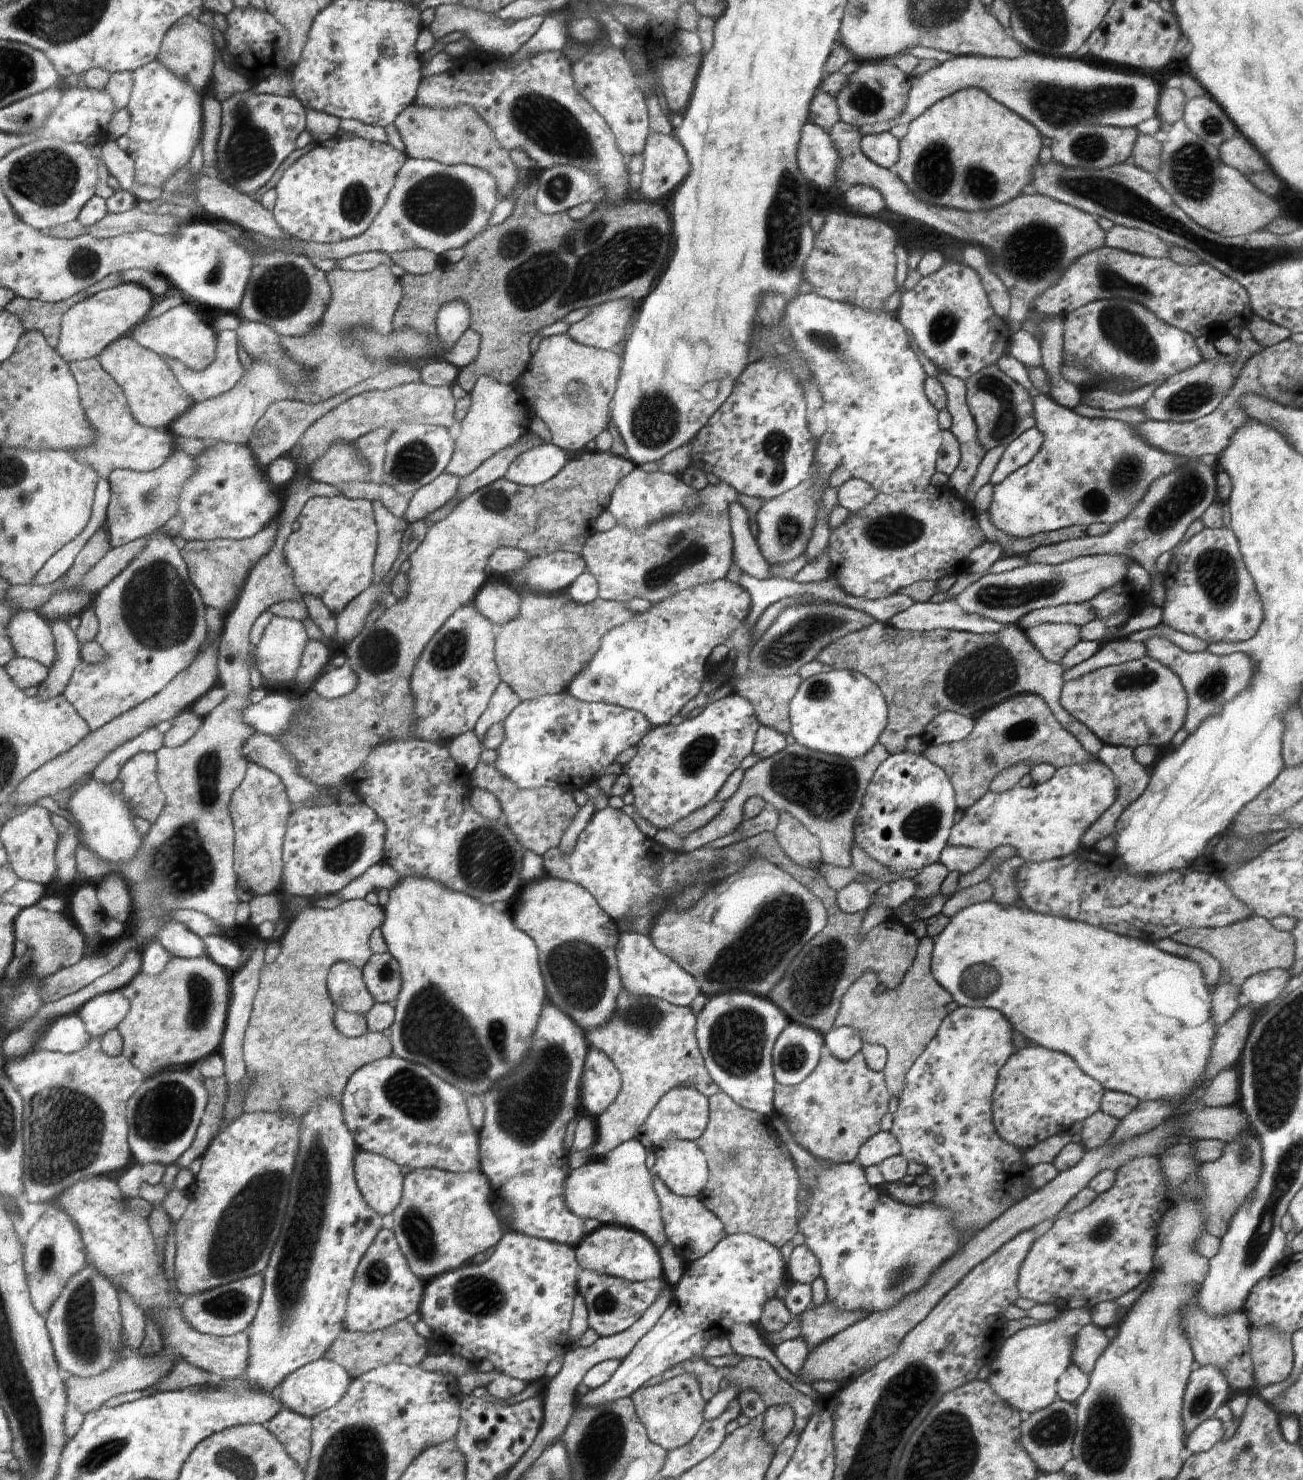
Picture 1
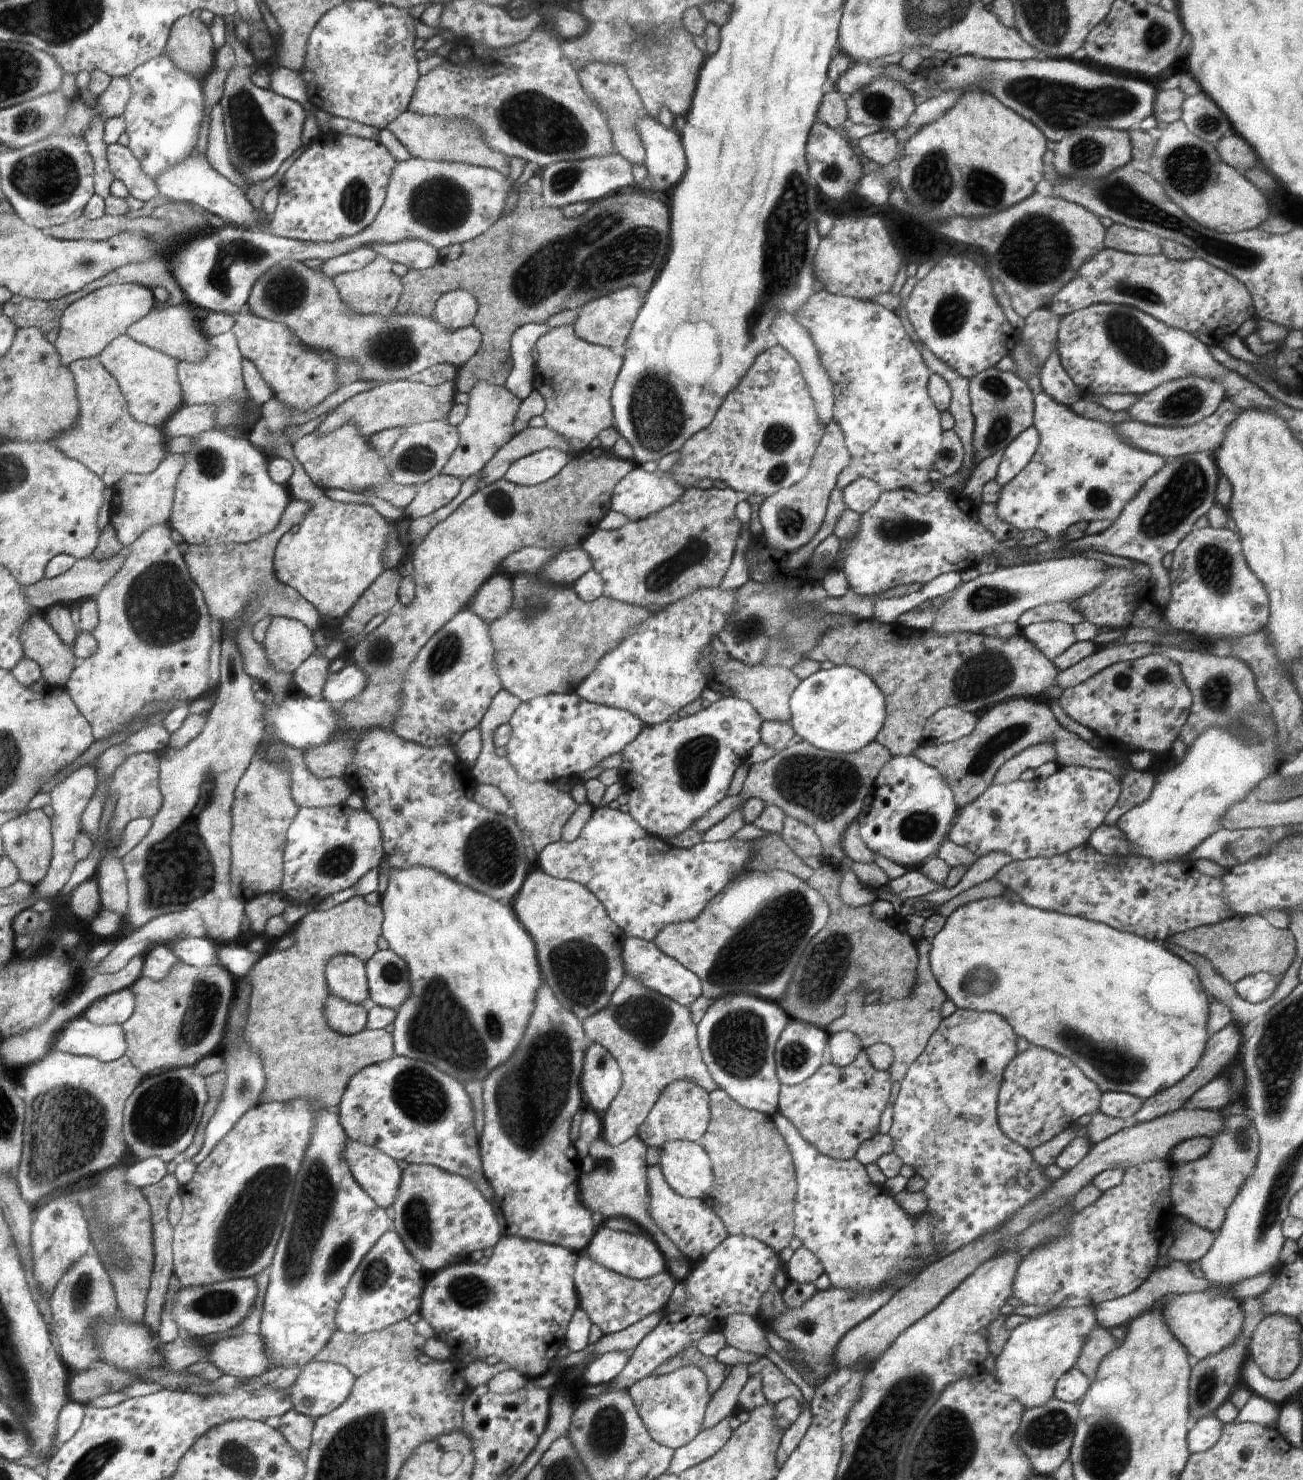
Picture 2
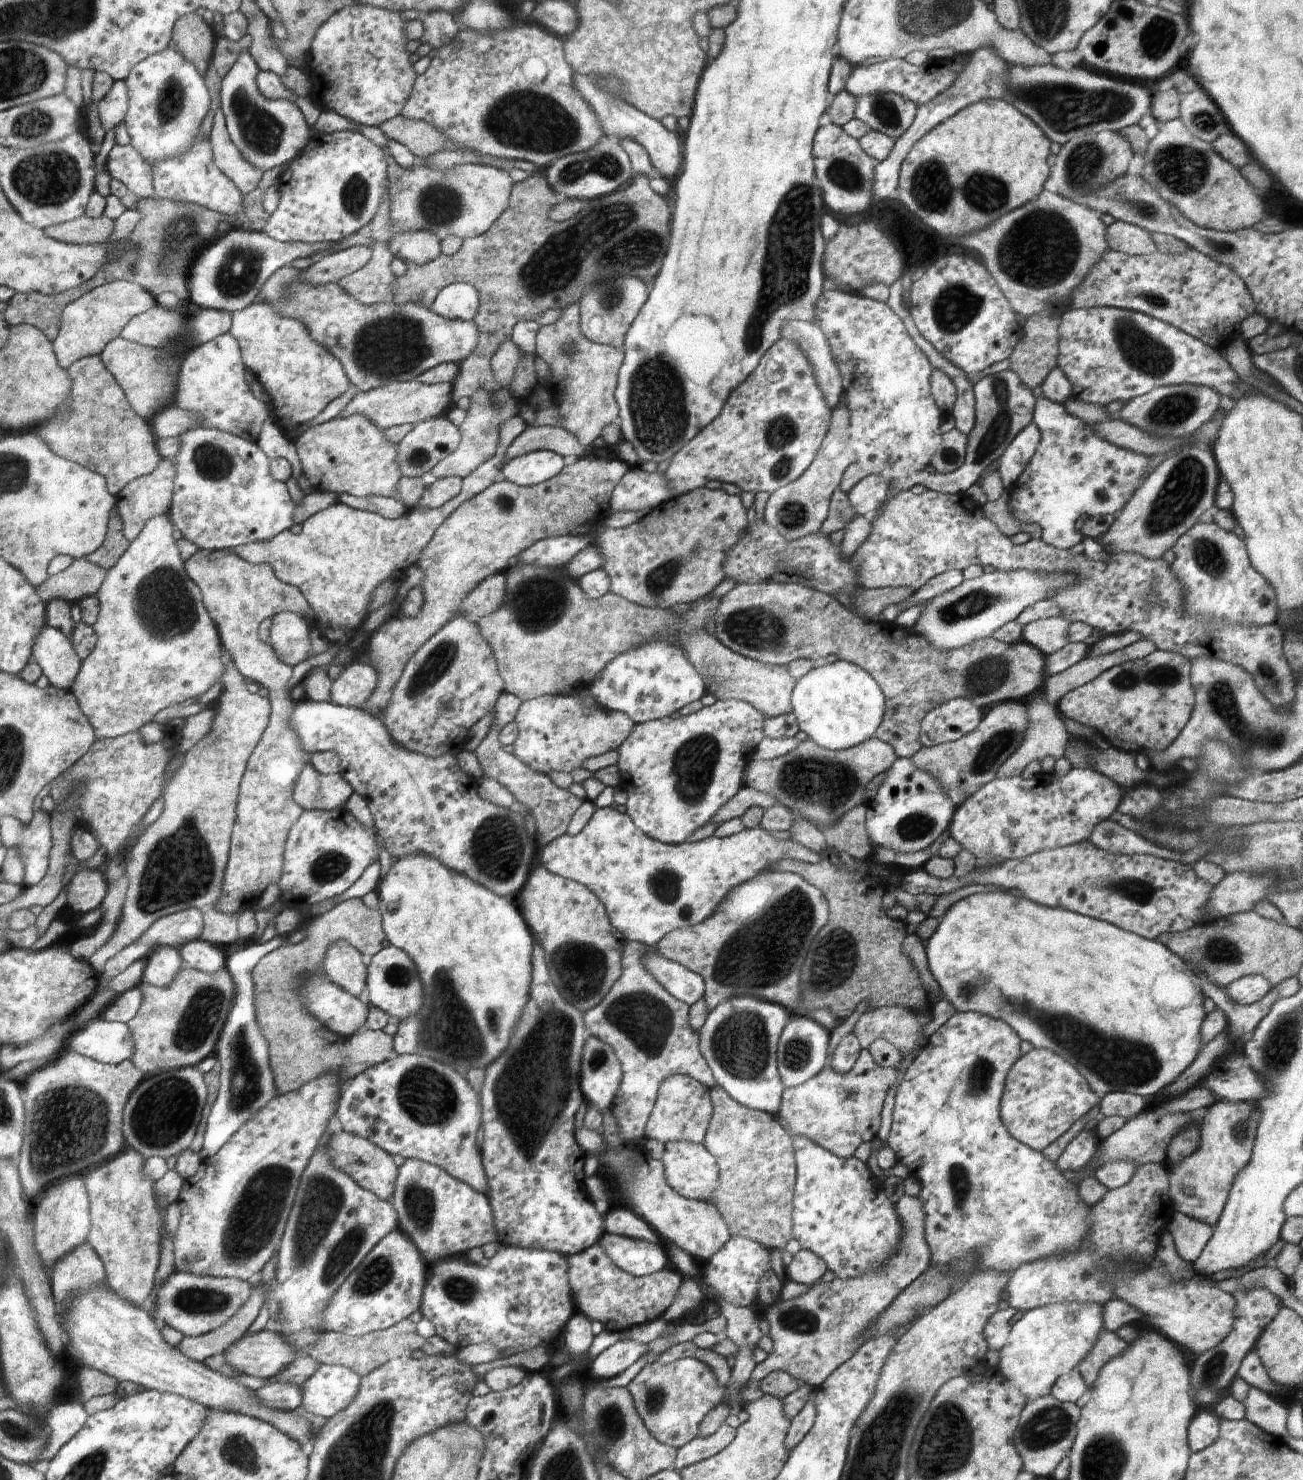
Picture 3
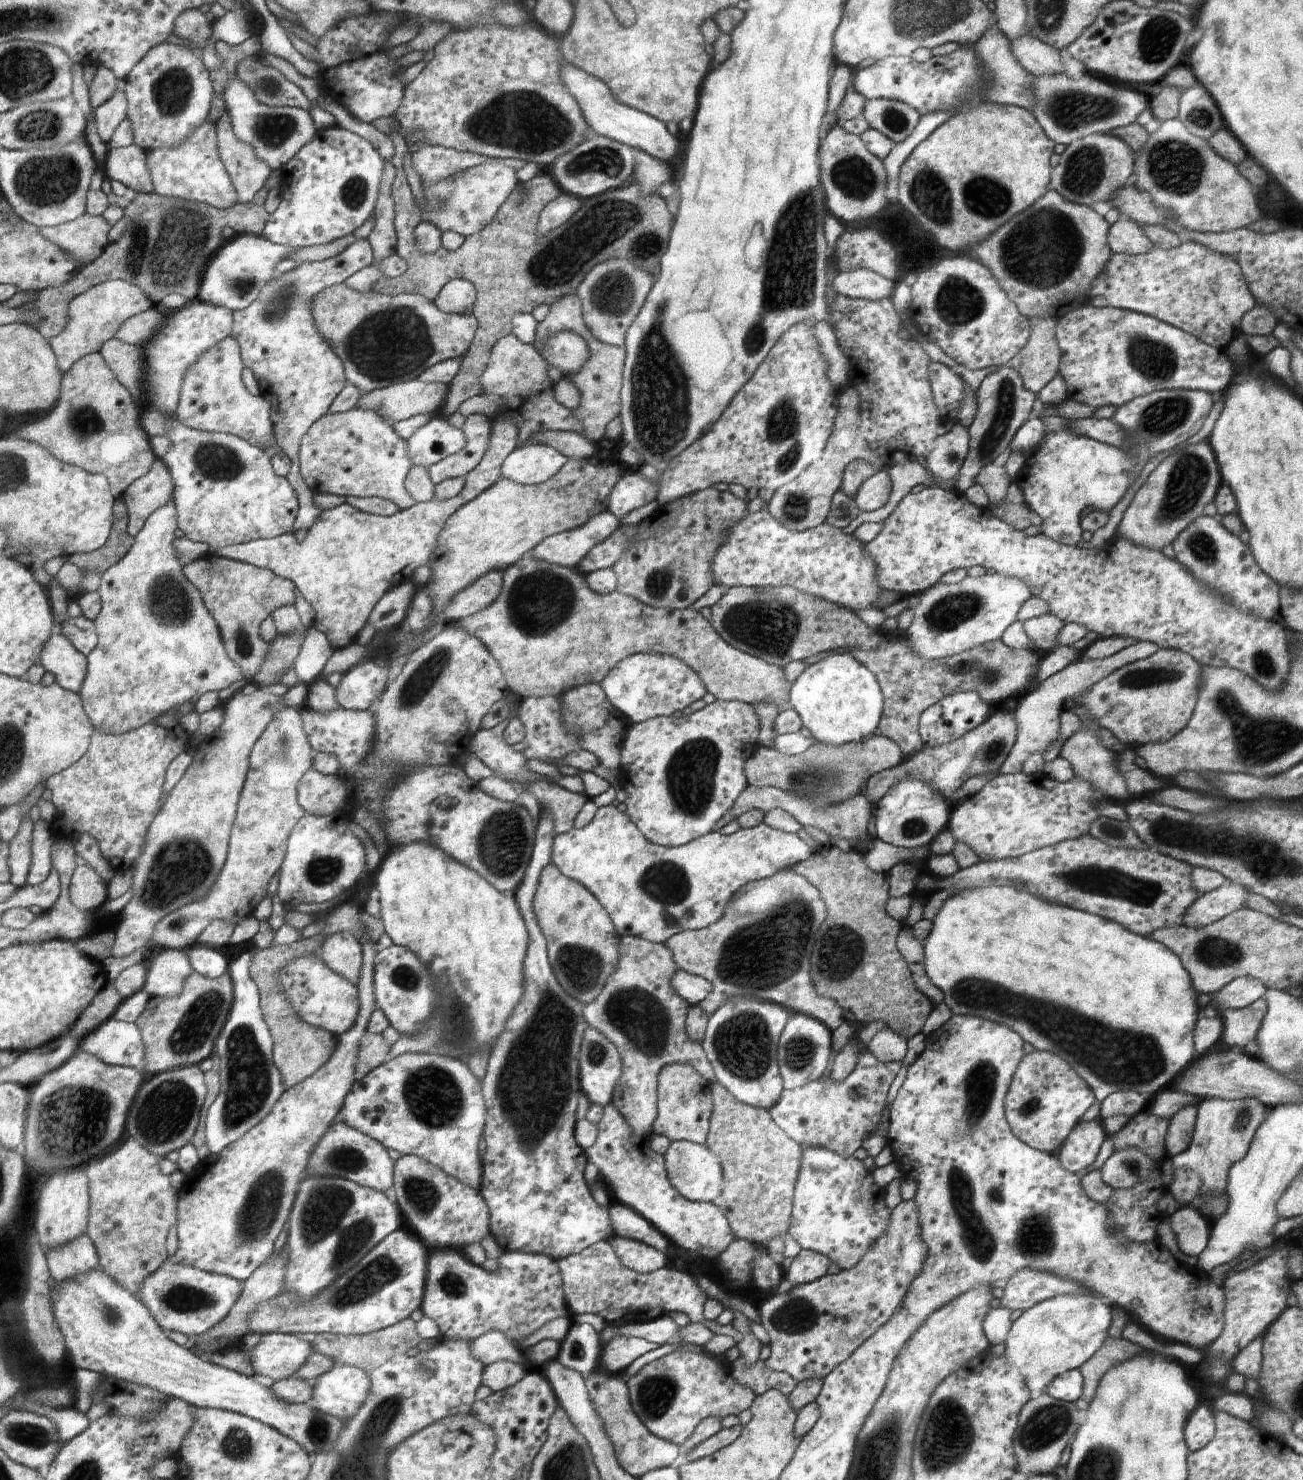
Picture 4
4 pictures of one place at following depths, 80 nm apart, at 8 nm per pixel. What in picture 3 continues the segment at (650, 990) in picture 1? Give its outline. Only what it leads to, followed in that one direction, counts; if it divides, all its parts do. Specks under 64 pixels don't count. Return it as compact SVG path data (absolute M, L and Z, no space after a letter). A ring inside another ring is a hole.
M654 947L645 952L645 966L653 978L678 1000L691 1006L703 998L705 984L702 976L682 966L679 962L667 959L657 953Z

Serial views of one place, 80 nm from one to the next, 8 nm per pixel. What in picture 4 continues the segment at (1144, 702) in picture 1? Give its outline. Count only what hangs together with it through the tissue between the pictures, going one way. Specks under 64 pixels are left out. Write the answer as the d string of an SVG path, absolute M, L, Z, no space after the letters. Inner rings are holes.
M1158 649L1148 658L1128 663L1092 685L1085 693L1066 700L1066 709L1080 720L1092 719L1108 728L1126 748L1150 742L1168 742L1190 720L1199 695L1201 664L1179 649Z

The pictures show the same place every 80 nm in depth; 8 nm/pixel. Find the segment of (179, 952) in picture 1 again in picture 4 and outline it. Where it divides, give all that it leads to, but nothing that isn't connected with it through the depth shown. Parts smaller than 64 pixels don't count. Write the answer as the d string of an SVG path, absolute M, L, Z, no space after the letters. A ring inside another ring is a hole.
M191 945L187 957L194 972L208 978L218 978L227 972L229 961L218 950L206 945Z

